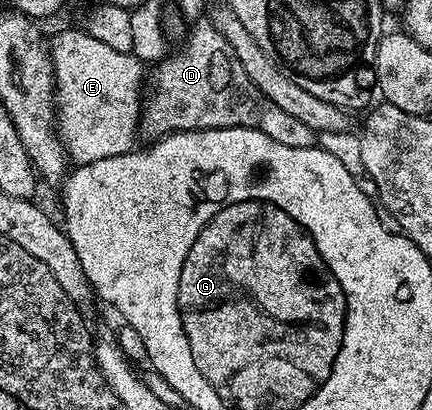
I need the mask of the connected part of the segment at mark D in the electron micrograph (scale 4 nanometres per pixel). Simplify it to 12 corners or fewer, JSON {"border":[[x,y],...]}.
{"border":[[216,25],[151,69],[139,135],[256,128],[313,147]]}

